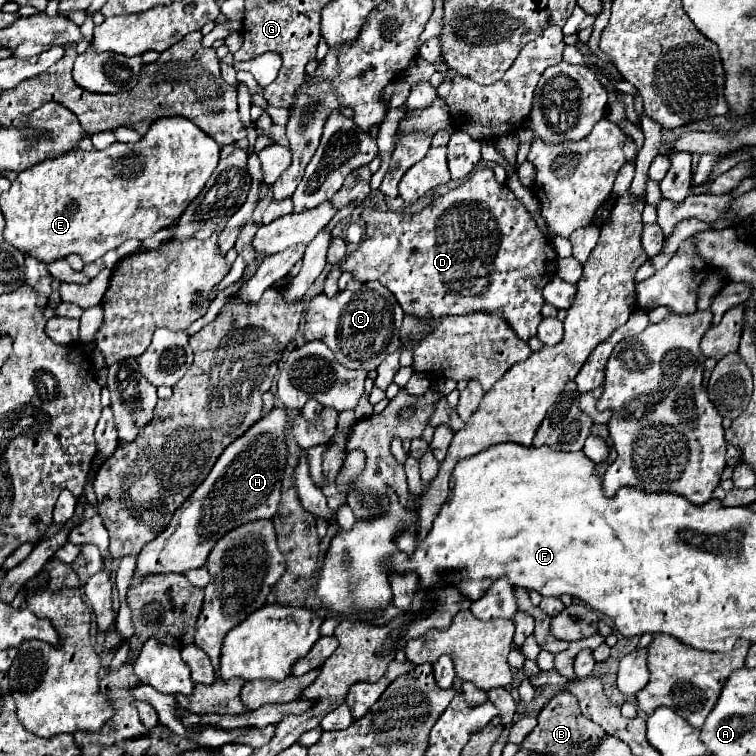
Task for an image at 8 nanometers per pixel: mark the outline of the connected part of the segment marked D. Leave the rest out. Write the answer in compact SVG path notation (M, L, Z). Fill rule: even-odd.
M492 168L474 170L458 188L436 198L418 214L380 212L364 206L360 220L366 224L364 240L358 250L344 258L340 268L352 272L358 282L378 280L396 296L406 314L440 318L442 314L492 310L502 314L522 340L536 336L536 326L542 320L542 288L554 278L558 256L550 238L536 228L528 210L514 198L508 186L494 180Z

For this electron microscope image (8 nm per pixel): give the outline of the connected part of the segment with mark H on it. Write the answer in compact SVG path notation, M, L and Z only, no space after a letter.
M274 408L264 414L254 426L250 426L246 434L226 446L208 478L174 512L168 528L158 538L154 538L154 542L148 542L148 546L142 548L134 572L136 578L158 572L184 574L186 570L200 568L204 566L208 552L212 550L216 540L228 530L258 518L272 518L276 514L288 456L286 424L286 410Z

